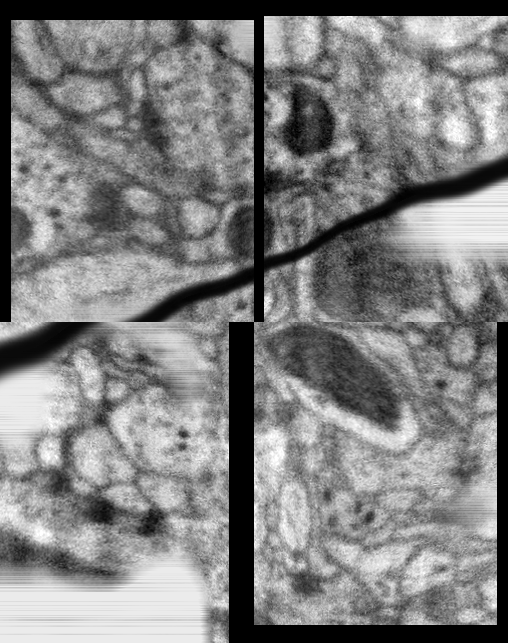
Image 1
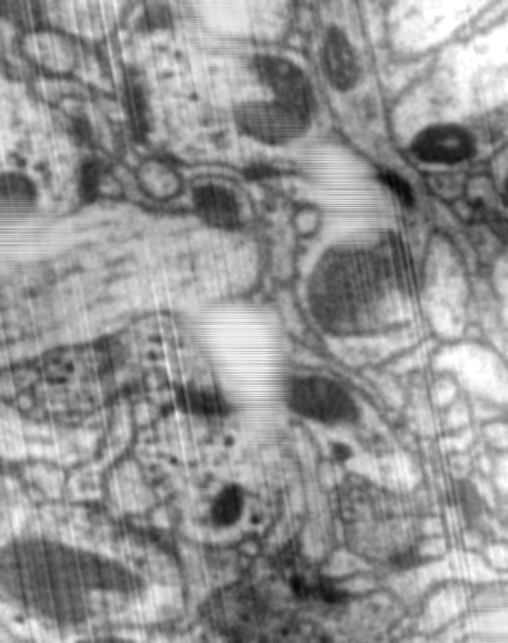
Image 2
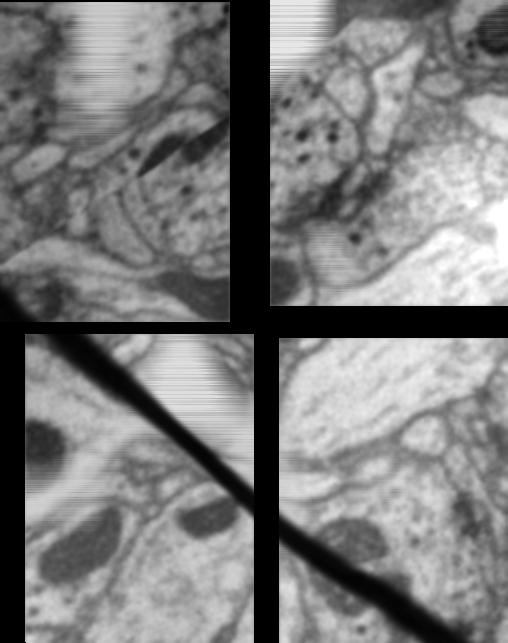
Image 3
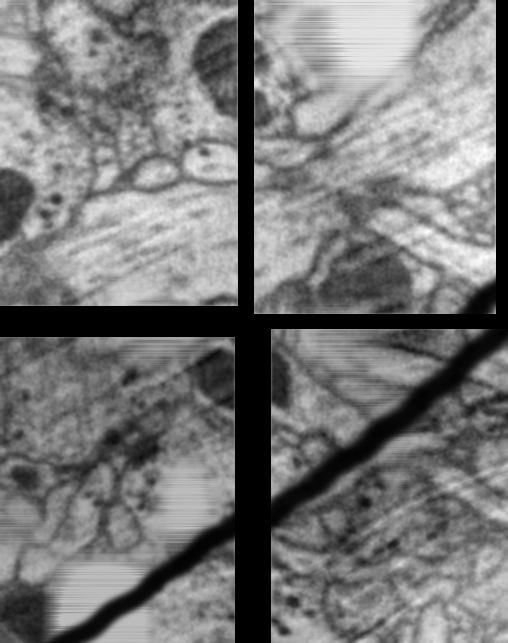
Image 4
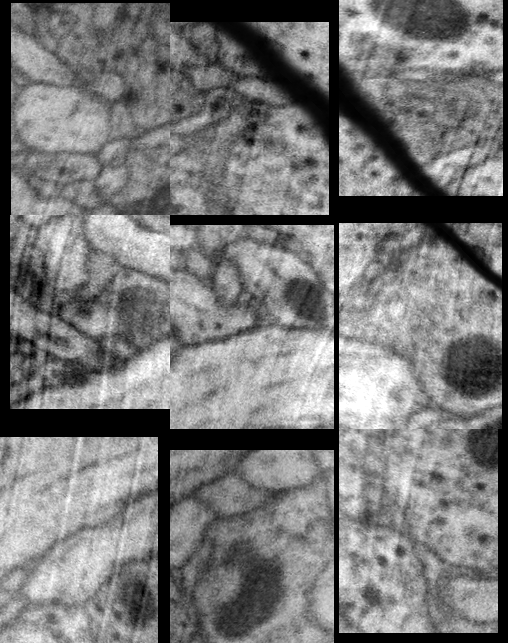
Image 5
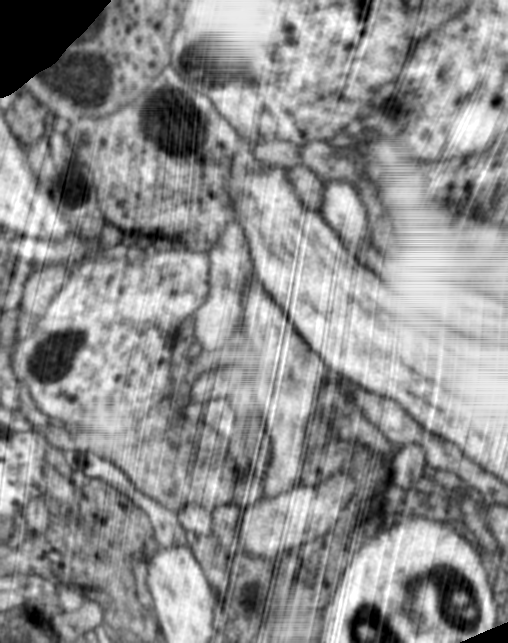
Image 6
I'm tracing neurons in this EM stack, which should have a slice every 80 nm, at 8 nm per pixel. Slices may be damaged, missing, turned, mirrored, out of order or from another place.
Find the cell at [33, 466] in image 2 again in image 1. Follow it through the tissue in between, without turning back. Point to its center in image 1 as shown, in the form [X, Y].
[19, 452]

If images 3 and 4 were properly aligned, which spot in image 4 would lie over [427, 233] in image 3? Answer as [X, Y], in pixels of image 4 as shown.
[86, 375]

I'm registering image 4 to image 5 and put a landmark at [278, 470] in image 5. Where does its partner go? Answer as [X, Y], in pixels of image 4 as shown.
[211, 160]

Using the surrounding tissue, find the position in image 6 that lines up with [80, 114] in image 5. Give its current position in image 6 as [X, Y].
[174, 594]

